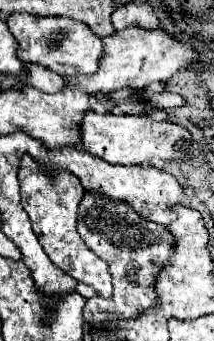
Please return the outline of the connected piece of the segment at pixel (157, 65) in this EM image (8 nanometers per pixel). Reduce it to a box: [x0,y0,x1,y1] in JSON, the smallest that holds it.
[67,25,197,97]

